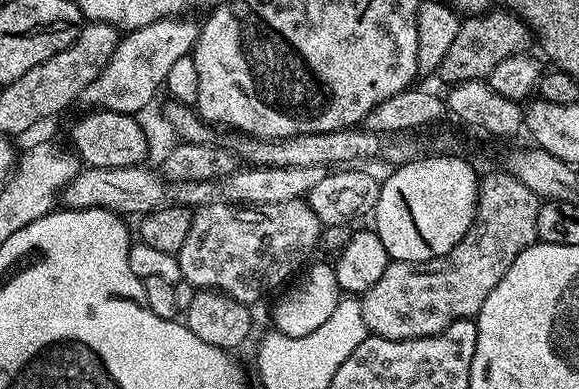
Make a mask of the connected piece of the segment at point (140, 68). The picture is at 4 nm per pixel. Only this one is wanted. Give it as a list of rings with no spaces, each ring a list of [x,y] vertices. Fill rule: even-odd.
[[[164,18],[154,20],[149,26],[130,29],[120,39],[117,50],[113,50],[113,58],[109,58],[105,70],[101,70],[101,74],[97,74],[97,78],[93,78],[89,86],[85,86],[81,97],[82,103],[87,103],[86,107],[91,110],[110,110],[126,116],[135,116],[142,108],[149,107],[151,99],[161,92],[165,74],[169,74],[169,69],[177,63],[177,58],[192,55],[195,40],[199,37],[200,25],[187,19],[191,18]]]

